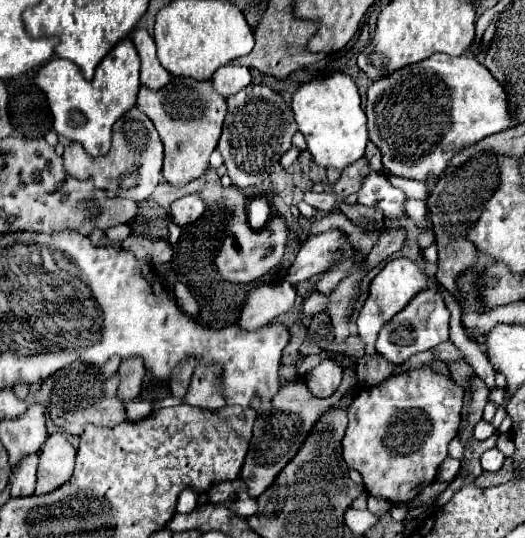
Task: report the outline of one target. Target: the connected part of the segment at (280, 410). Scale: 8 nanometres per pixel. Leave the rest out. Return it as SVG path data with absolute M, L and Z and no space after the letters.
M289 382L289 384L281 386L281 390L273 396L269 410L261 410L259 398L251 400L251 408L255 408L259 412L259 418L253 426L251 448L245 458L241 478L247 482L249 494L253 498L261 496L263 490L267 490L273 484L273 480L277 478L277 474L287 466L287 462L293 460L293 456L299 452L299 448L307 440L315 422L323 416L323 412L327 412L329 404L331 404L329 398L327 400L311 398L311 394L303 382Z

